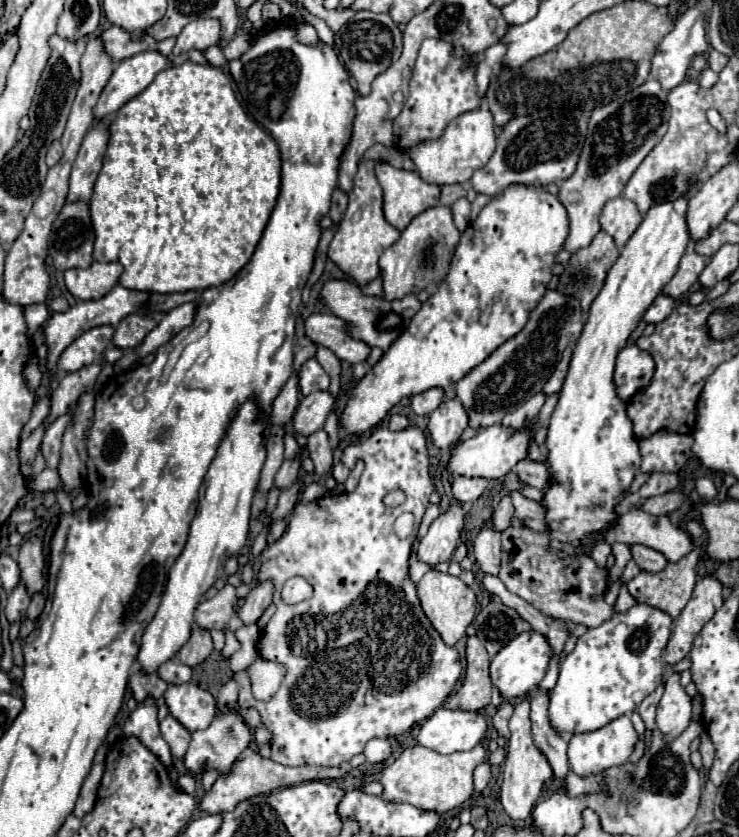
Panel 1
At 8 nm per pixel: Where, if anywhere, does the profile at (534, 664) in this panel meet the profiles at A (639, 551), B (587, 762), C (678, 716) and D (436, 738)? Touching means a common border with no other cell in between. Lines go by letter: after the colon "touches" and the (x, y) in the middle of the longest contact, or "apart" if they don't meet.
A: apart
B: apart
C: apart
D: apart

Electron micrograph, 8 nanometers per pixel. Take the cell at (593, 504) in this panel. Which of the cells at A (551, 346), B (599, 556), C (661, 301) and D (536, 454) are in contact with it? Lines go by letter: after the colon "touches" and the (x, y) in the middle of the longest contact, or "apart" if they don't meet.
A: touches (580, 332)
B: touches (594, 545)
C: touches (650, 304)
D: touches (546, 454)

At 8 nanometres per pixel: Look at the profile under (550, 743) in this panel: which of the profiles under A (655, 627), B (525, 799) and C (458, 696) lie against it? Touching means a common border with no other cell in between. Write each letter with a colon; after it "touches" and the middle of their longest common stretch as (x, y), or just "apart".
A: touches (548, 716)
B: touches (534, 742)
C: apart

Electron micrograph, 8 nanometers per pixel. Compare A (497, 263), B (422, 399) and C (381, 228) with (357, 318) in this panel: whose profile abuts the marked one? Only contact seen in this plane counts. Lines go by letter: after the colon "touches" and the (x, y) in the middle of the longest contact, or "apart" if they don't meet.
A: touches (404, 328)
B: apart
C: touches (354, 281)

